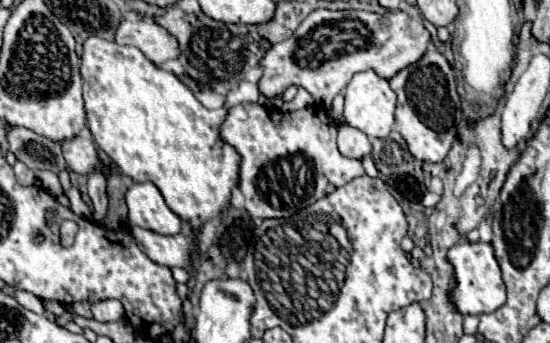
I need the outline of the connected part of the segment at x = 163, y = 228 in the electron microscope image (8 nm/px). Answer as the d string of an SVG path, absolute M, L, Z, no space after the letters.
M151 182L133 184L125 194L127 210L129 210L129 224L153 230L157 234L179 234L181 220L175 216L161 192Z

